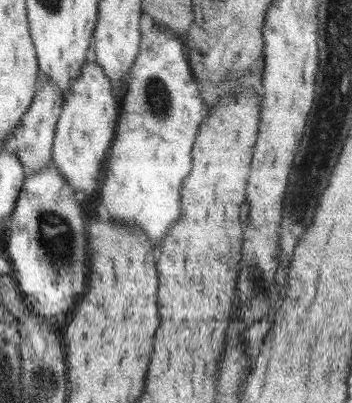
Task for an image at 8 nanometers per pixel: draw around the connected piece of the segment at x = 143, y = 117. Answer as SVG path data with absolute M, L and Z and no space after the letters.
M158 25L152 27L148 33L141 33L138 55L125 79L128 90L122 99L118 128L104 163L106 174L100 187L102 212L110 215L113 222L138 225L152 239L154 250L158 241L165 238L166 231L177 222L182 213L182 209L178 207L180 187L184 183L184 177L190 175L198 128L208 115L208 106L200 95L187 52L184 41Z

